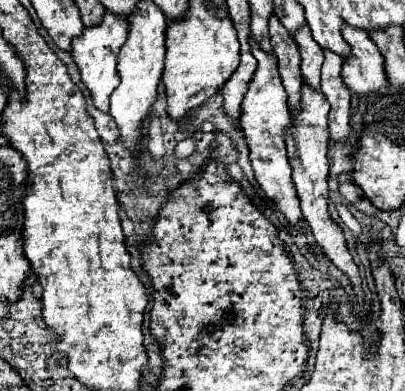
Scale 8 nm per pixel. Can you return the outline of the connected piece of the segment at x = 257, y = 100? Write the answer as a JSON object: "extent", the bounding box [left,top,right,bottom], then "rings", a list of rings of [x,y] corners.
{"extent":[241,39,303,229],"rings":[[[251,39],[253,45],[253,55],[257,59],[257,71],[249,83],[249,89],[245,93],[245,99],[241,103],[241,129],[247,139],[249,151],[251,151],[251,165],[255,171],[255,179],[263,193],[275,203],[275,207],[287,217],[287,221],[295,227],[301,229],[303,213],[299,207],[299,199],[295,193],[295,185],[291,181],[293,167],[287,157],[285,149],[285,135],[291,129],[291,113],[287,107],[287,93],[281,85],[281,77],[277,71],[277,61],[271,55],[263,55],[259,47],[255,47],[255,41]]]}

